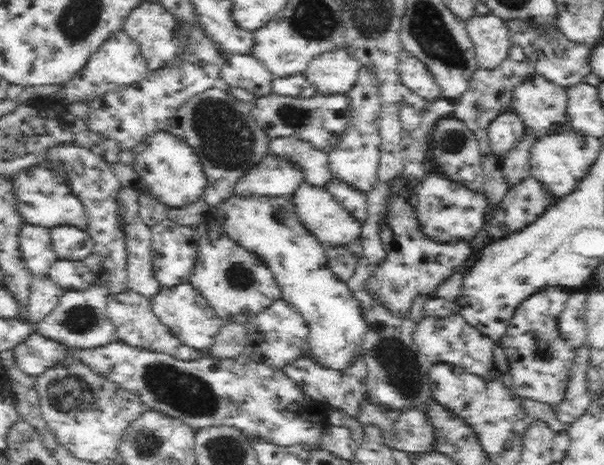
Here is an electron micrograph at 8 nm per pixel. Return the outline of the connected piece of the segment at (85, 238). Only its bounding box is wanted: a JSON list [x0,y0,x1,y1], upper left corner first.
[50,225,94,261]

